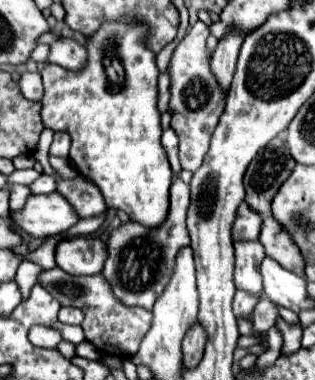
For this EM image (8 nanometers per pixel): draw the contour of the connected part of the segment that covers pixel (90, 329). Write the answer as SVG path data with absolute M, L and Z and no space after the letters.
M53 268L47 272L39 274L39 282L47 288L47 292L61 302L61 306L75 306L83 310L85 314L85 338L101 352L107 356L119 356L119 358L129 358L137 352L137 346L141 344L143 336L151 328L151 312L145 308L137 306L127 306L119 302L113 296L113 290L109 288L109 282L105 280L103 274L93 274L93 276L71 276L63 272L61 268Z

